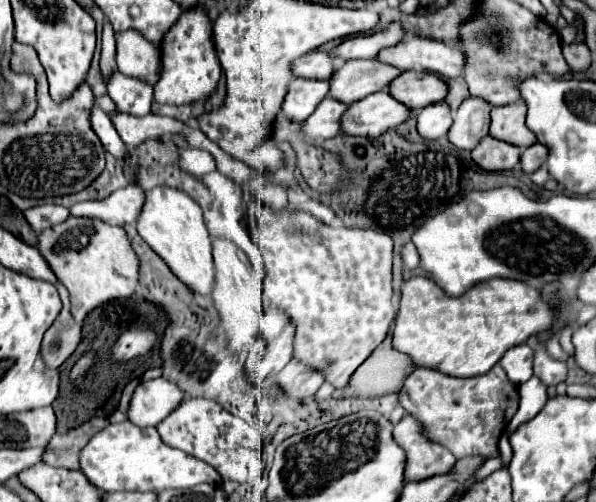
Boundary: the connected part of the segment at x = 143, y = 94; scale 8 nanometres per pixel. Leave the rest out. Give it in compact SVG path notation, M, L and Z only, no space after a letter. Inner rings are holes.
M116 69L116 73L108 77L108 95L122 113L130 113L130 115L150 113L152 87L142 79L124 75Z

